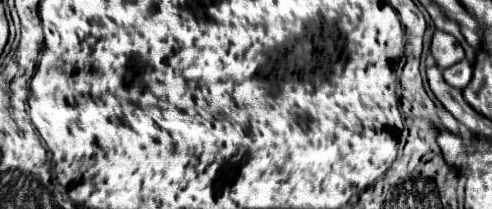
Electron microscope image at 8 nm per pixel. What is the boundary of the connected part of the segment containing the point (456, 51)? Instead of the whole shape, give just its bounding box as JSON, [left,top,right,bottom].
[431,30,465,70]

